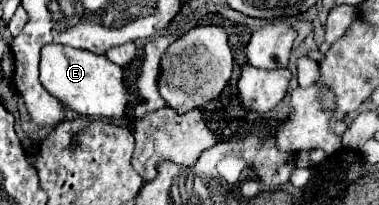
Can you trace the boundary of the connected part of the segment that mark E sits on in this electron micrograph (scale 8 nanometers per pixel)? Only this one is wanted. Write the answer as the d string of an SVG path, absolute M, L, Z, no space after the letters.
M44 46L40 56L40 82L44 88L62 100L68 108L84 116L104 116L126 120L128 88L124 84L122 68L112 64L106 56L92 54L88 50L76 50L70 46Z

